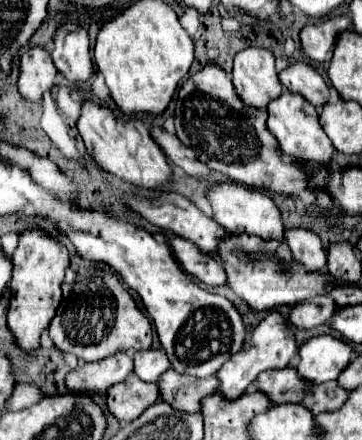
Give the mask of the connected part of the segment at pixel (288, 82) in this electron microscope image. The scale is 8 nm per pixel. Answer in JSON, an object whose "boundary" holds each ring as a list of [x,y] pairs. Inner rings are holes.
{"boundary":[[[291,63],[279,73],[279,79],[287,91],[299,93],[317,109],[329,101],[329,87],[325,85],[323,77],[307,63]]]}

